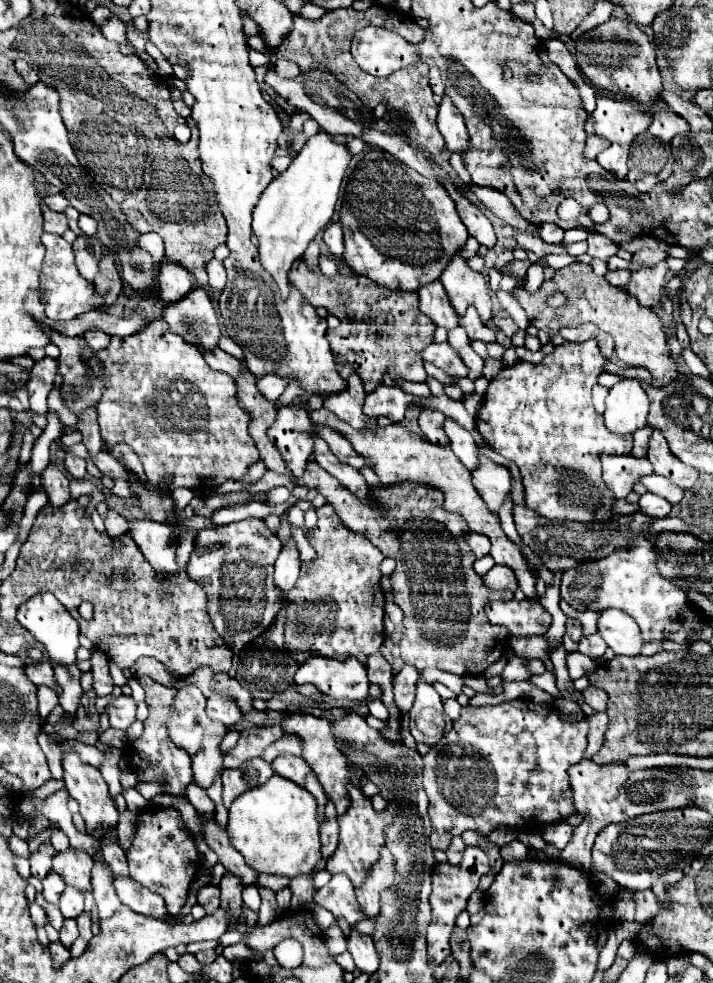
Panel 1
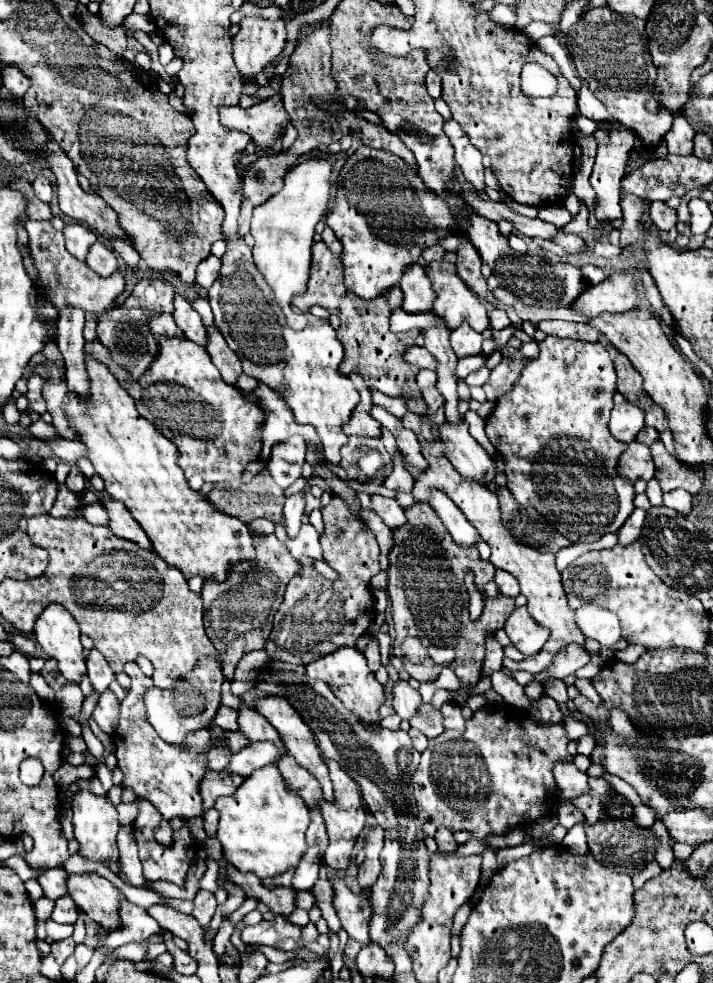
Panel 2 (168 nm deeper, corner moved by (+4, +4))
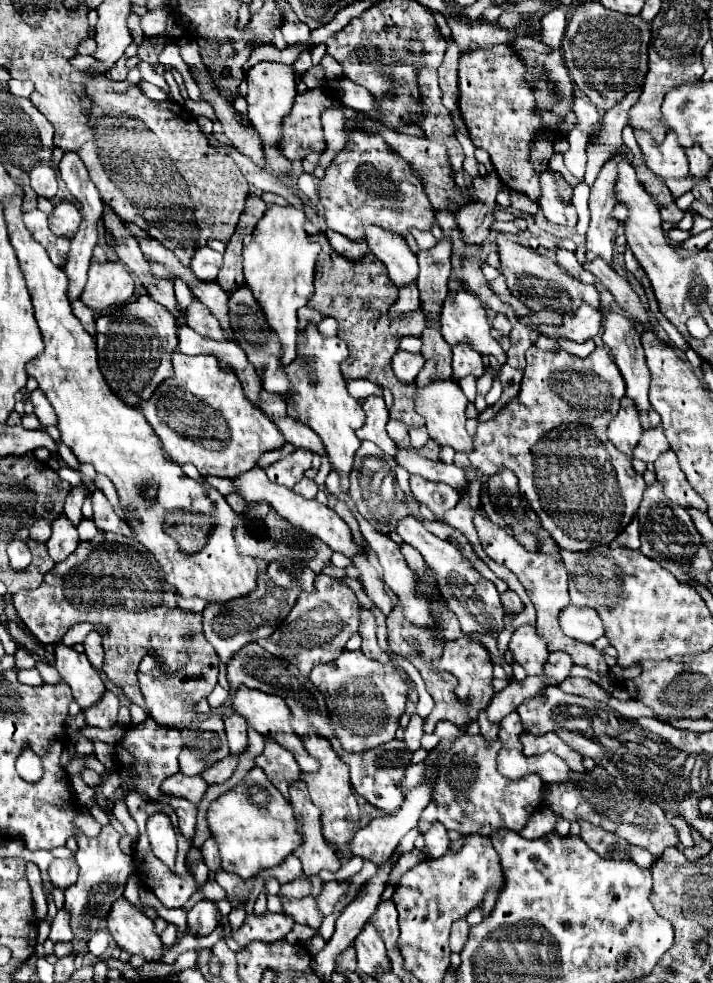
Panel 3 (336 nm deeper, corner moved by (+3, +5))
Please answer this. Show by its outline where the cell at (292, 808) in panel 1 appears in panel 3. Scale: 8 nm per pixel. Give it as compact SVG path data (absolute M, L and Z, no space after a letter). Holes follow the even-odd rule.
M253 766L249 772L243 778L243 786L227 790L211 802L207 810L207 824L219 846L221 868L239 874L241 878L251 878L261 868L281 864L285 856L301 844L291 804L275 790L275 786L271 786L259 766Z

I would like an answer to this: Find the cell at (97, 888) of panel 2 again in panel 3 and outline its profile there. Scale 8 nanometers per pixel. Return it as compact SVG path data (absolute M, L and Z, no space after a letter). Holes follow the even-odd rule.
M119 898L119 902L115 902L105 922L117 946L125 952L141 956L145 962L163 960L165 946L161 938L155 934L153 922L125 898Z

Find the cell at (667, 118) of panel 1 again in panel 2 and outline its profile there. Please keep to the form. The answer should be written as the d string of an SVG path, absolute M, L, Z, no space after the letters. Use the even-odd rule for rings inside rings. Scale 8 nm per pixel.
M676 113L672 129L664 135L664 145L666 145L668 153L690 155L692 153L692 137L694 137L694 127L680 113Z

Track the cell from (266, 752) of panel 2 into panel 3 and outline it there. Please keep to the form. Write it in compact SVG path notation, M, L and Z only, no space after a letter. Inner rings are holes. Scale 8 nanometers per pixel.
M231 754L231 756L227 756L227 758L223 758L221 762L215 762L215 766L209 766L207 770L203 770L203 772L201 772L201 778L203 778L209 786L213 786L213 784L223 784L223 782L227 782L227 780L231 778L235 766L237 766L237 756Z

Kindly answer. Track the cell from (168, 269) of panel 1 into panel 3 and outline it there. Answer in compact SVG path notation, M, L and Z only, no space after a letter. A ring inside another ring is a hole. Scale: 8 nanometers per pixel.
M139 296L135 302L121 308L123 316L97 318L97 352L99 366L111 390L129 406L139 408L141 400L149 400L157 386L173 376L171 354L177 352L177 320L151 296ZM139 318L139 320L133 320Z

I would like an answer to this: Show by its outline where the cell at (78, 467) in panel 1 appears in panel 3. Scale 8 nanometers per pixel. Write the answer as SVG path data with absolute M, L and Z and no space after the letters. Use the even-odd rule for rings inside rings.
M73 488L71 494L67 496L67 502L65 502L65 516L69 518L69 522L73 526L79 526L79 522L83 520L81 506L83 506L83 492L79 488Z

